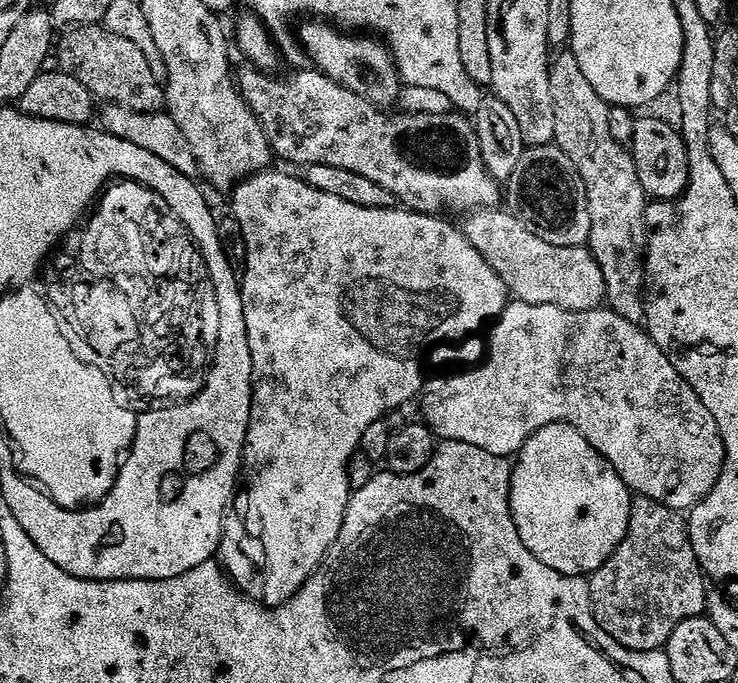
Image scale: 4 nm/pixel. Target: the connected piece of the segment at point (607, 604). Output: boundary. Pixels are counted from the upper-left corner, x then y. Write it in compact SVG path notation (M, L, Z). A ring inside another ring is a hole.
M645 496L633 499L627 536L616 547L611 558L597 572L592 573L588 580L592 613L596 616L598 626L602 626L602 630L606 630L614 642L635 652L661 651L667 645L670 634L674 634L682 622L705 615L710 591L710 584L707 583L706 573L688 537L687 519L670 506Z

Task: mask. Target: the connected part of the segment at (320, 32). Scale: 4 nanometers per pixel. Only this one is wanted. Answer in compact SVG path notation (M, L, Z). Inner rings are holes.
M308 22L308 25L304 28L304 33L300 36L300 40L304 43L309 58L316 63L313 65L319 71L323 72L325 76L329 76L331 80L336 80L346 90L354 90L354 94L366 97L375 108L388 110L393 107L391 104L395 105L399 101L402 87L400 71L396 69L392 52L383 40L373 38L368 34L345 34L339 27L329 26L324 22Z

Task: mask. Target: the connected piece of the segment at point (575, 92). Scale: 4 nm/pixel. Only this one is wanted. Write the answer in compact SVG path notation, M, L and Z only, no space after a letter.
M570 50L551 61L550 94L554 98L554 130L557 148L574 162L590 202L590 238L587 247L604 275L606 304L613 312L637 326L645 323L644 261L648 251L648 223L644 215L650 198L638 178L632 153L625 145L614 142L610 134L610 106L590 86L578 58Z

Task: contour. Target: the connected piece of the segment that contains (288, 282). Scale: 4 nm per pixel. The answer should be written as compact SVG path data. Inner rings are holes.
M269 170L266 172L258 172L255 176L248 177L247 180L241 180L236 185L232 196L232 212L236 215L236 220L240 223L240 232L244 235L244 272L242 268L242 310L246 310L246 330L250 338L250 358L252 359L252 413L250 414L250 422L248 423L248 442L244 446L243 467L246 469L246 480L248 476L248 487L246 493L249 501L256 500L257 507L260 508L261 515L264 516L265 539L268 544L269 566L268 566L268 598L269 605L275 606L285 604L290 598L294 598L294 594L298 594L298 590L316 571L316 567L321 561L326 561L330 555L331 547L335 547L337 539L343 525L347 523L350 511L350 502L364 492L366 486L350 486L348 484L348 463L351 462L352 456L358 451L362 442L362 434L366 434L366 426L370 426L375 420L383 420L388 412L396 409L403 409L412 399L417 399L416 392L412 387L418 384L413 375L413 361L416 360L418 349L423 344L430 344L432 340L440 340L446 336L460 336L470 334L470 329L476 328L476 324L480 324L480 320L493 320L503 316L505 308L510 303L510 293L504 279L500 277L492 269L492 263L483 256L483 254L464 237L463 231L459 227L456 228L452 224L447 224L444 218L436 214L425 214L422 212L414 212L403 206L393 206L391 208L367 208L366 206L354 206L350 202L342 202L342 198L334 198L334 194L322 194L322 190L314 190L314 186L308 184L307 179L296 176L287 176L284 172L276 172L277 170Z

